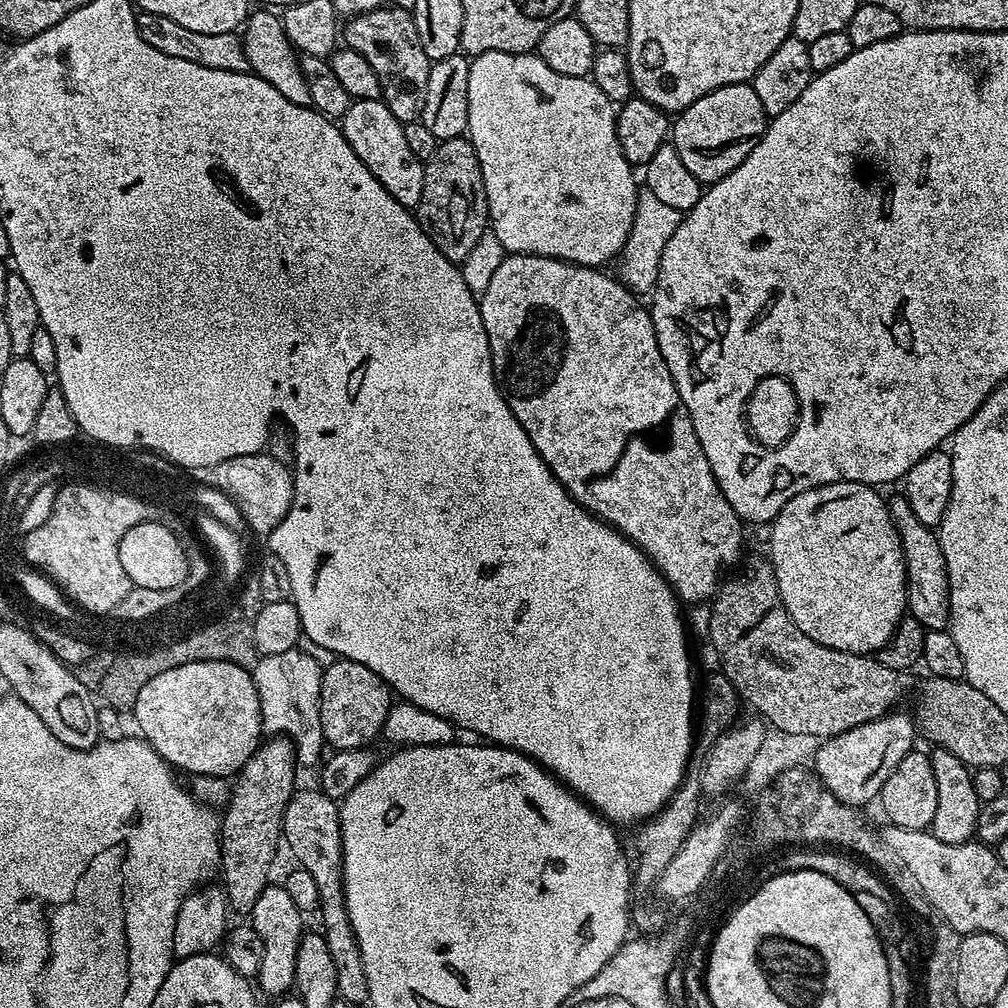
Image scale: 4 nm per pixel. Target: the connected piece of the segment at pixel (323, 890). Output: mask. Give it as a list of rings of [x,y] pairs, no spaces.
[[[319,790],[297,791],[286,806],[282,840],[286,846],[288,843],[289,850],[296,855],[295,863],[310,870],[310,878],[314,878],[318,886],[320,895],[318,917],[320,916],[321,922],[324,923],[322,935],[326,946],[330,946],[330,954],[338,970],[337,997],[351,1006],[367,1005],[366,970],[362,966],[362,954],[358,950],[356,935],[350,926],[350,918],[344,905],[344,851],[340,837],[340,810],[337,801]]]

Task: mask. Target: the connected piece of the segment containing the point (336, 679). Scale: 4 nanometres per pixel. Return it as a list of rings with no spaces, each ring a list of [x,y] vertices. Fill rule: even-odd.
[[[333,659],[333,664],[323,669],[320,687],[320,717],[324,739],[336,750],[351,750],[368,746],[375,736],[384,731],[384,723],[394,703],[393,693],[384,679],[374,670],[353,660]]]

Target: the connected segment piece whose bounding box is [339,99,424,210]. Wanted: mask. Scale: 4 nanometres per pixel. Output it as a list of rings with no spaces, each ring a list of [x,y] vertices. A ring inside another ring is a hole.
[[[383,99],[378,100],[353,100],[346,114],[339,121],[340,131],[344,133],[346,142],[366,162],[366,170],[382,182],[386,190],[399,204],[409,210],[415,209],[416,203],[422,198],[422,182],[424,181],[424,164],[414,158],[410,146],[406,142],[404,125],[384,105]]]

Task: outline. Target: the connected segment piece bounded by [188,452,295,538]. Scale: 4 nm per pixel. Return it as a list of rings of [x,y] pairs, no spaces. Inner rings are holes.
[[[240,453],[234,458],[224,459],[212,467],[192,467],[189,479],[203,487],[213,488],[228,496],[234,502],[247,529],[266,538],[275,528],[279,528],[282,518],[289,512],[293,500],[295,477],[293,471],[270,453]]]

